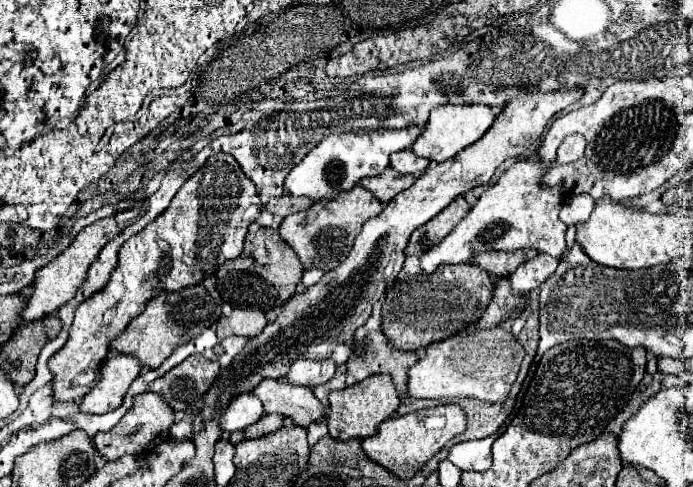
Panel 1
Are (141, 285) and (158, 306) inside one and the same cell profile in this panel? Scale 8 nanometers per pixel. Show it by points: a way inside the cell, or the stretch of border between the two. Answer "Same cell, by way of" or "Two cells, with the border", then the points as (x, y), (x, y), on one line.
Two cells, with the border (115, 339), (127, 327), (133, 317), (143, 312), (145, 303), (149, 299), (156, 297), (156, 294), (163, 291), (180, 291), (185, 287), (201, 284)

